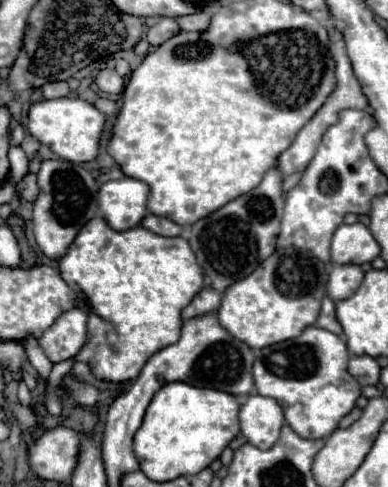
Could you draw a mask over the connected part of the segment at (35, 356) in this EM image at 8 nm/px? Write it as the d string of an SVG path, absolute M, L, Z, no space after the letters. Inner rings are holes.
M25 336L25 338L21 340L21 344L23 344L23 348L25 348L25 352L27 352L27 358L29 358L29 362L33 364L33 368L35 368L43 378L47 378L53 364L51 364L51 362L47 360L47 356L41 352L37 340L35 340L33 336Z

